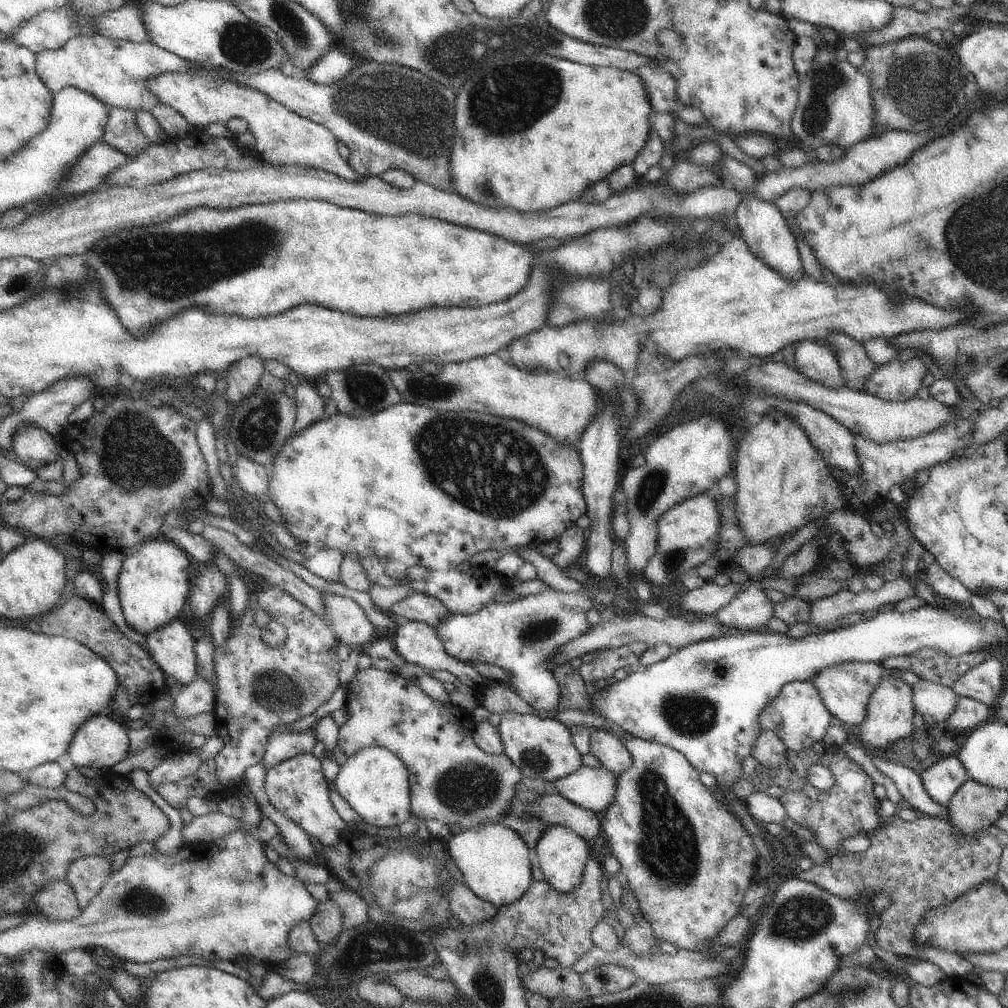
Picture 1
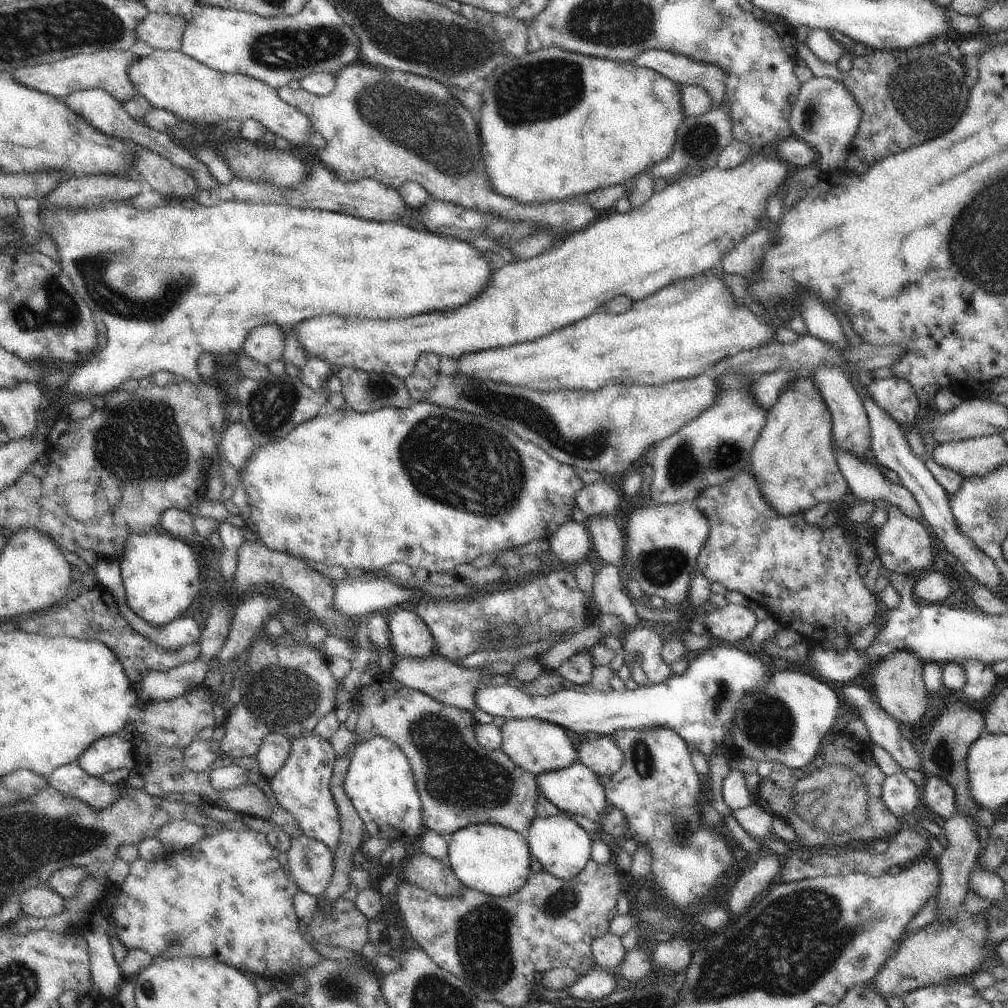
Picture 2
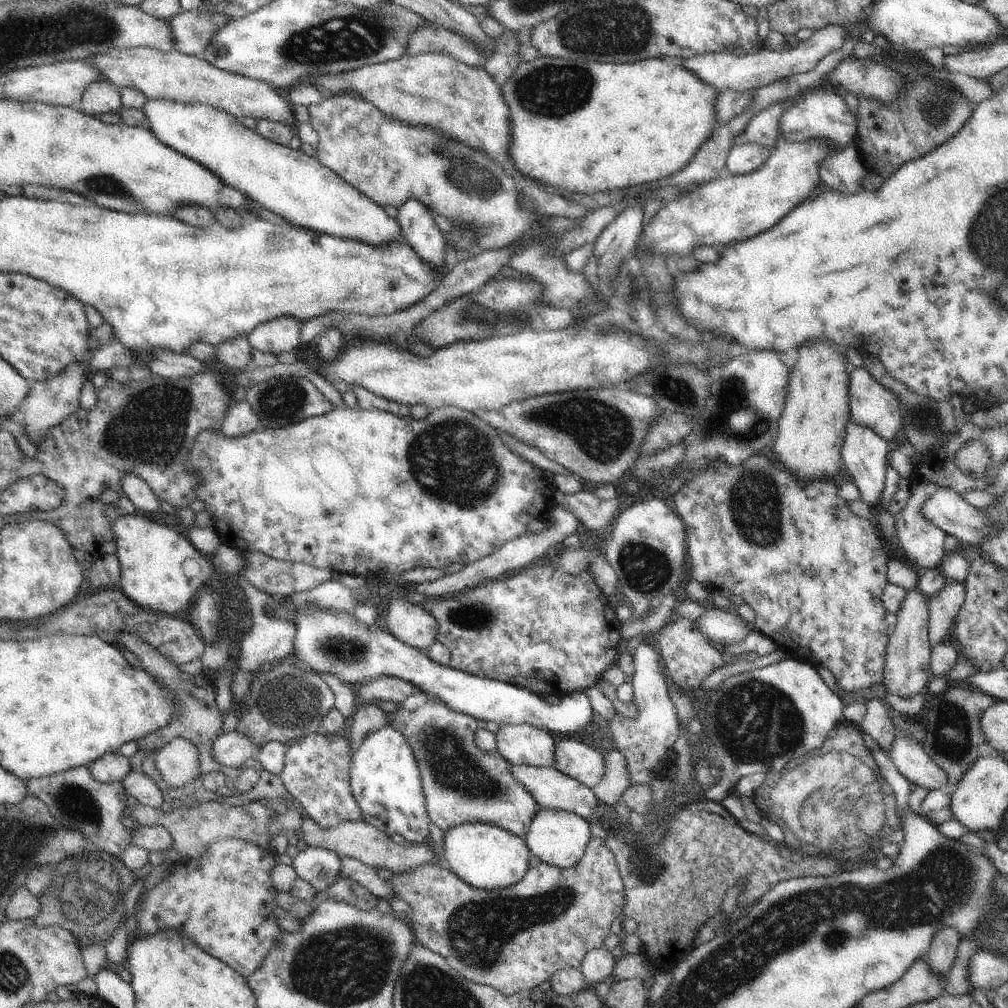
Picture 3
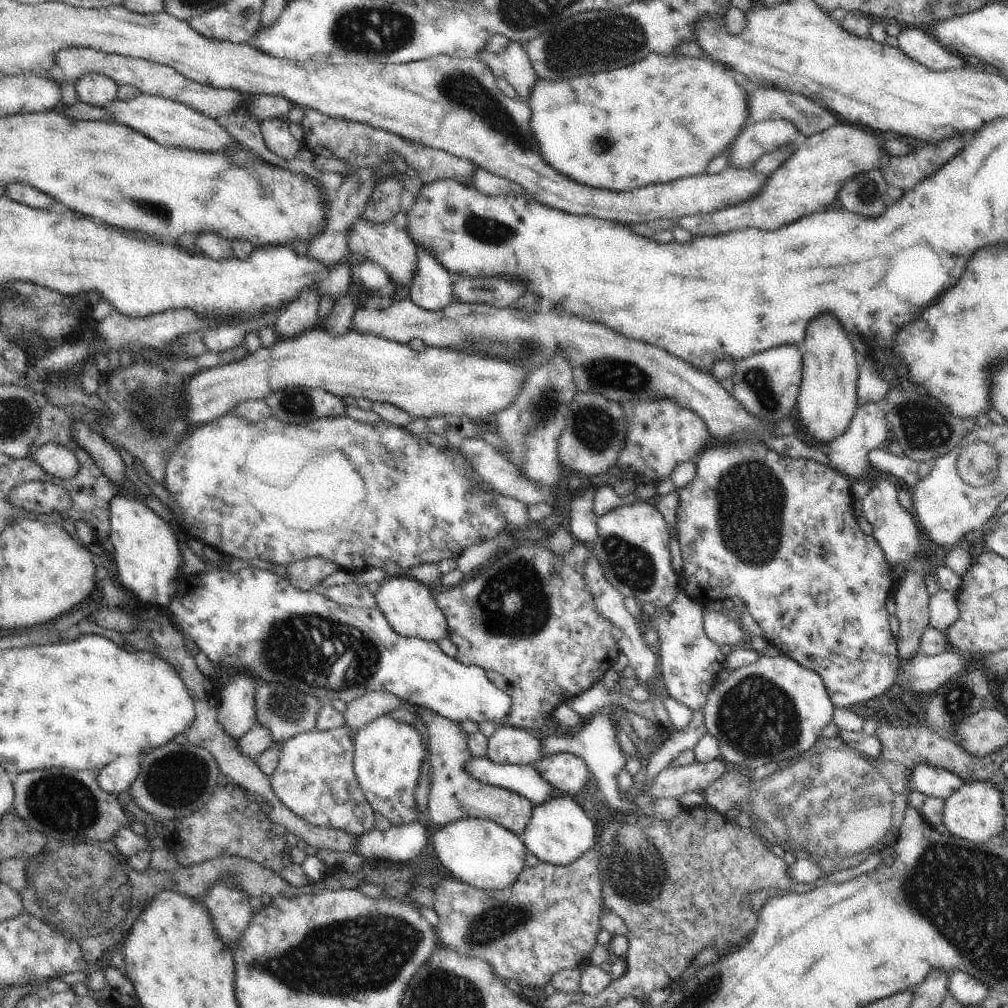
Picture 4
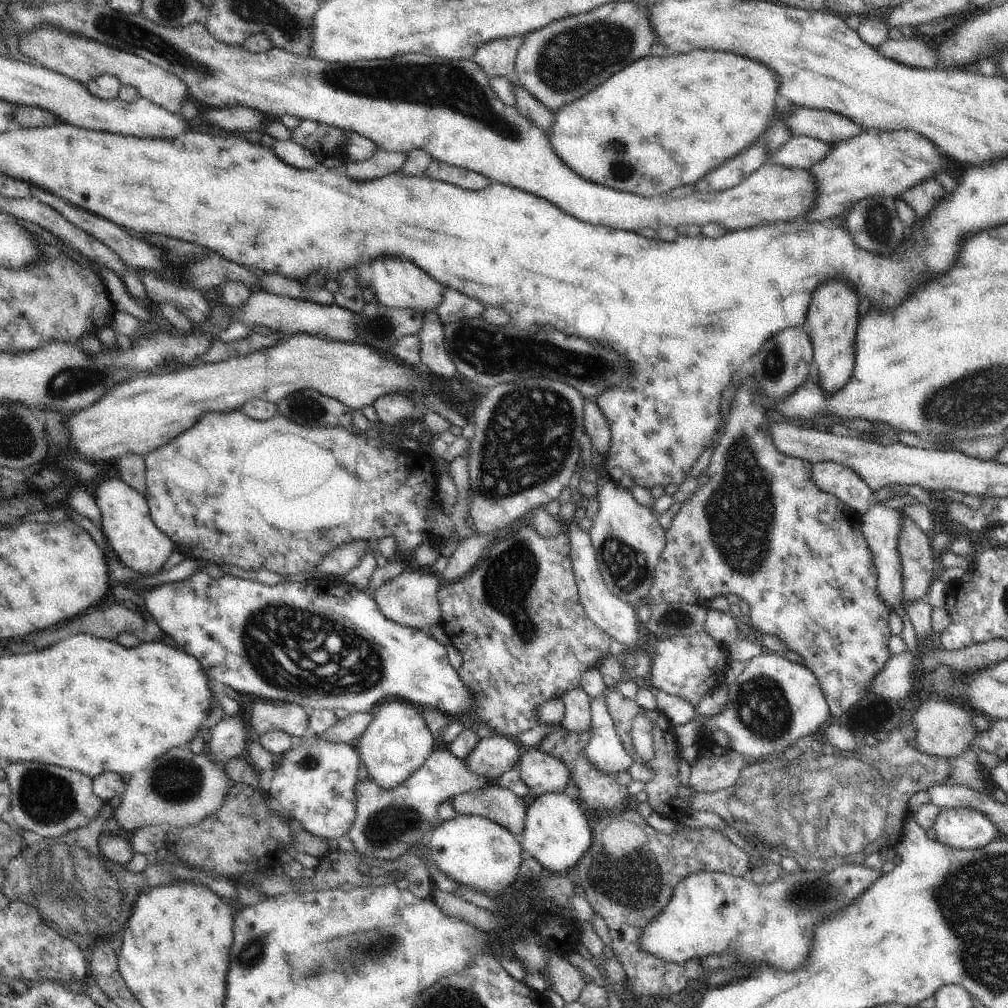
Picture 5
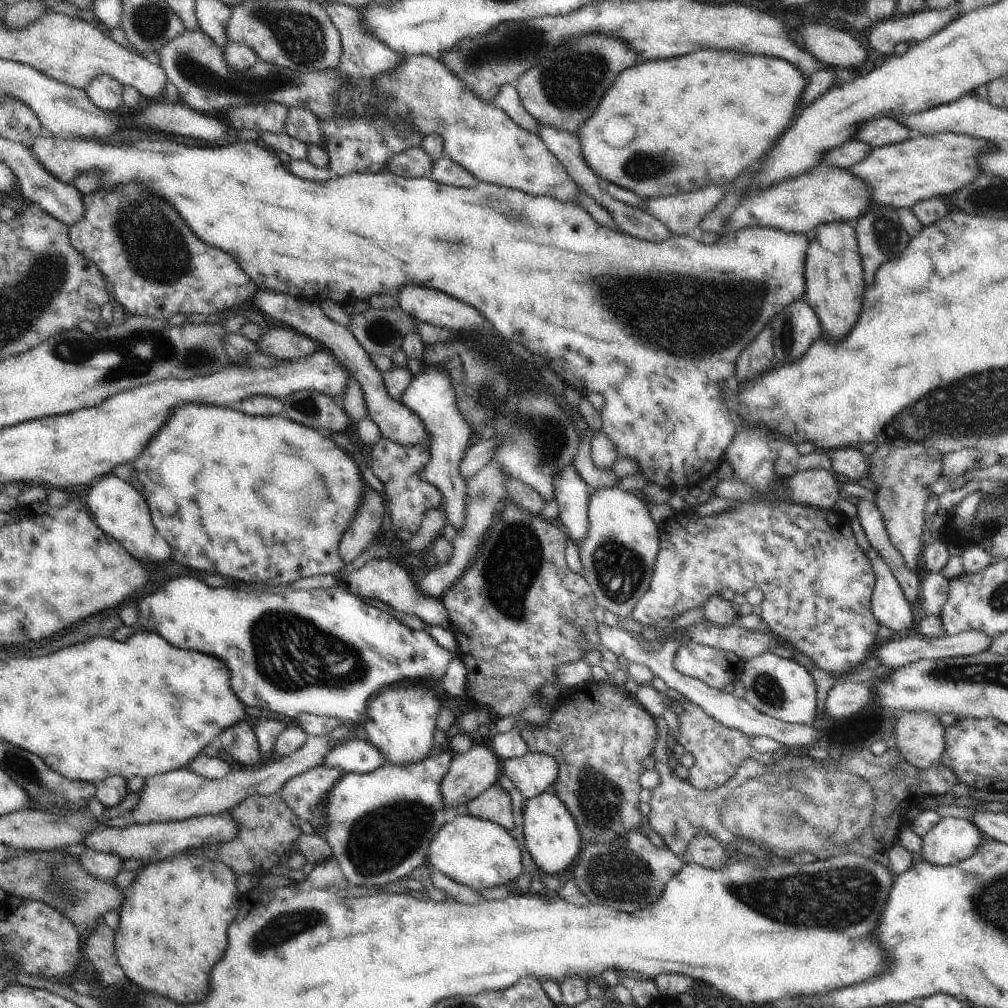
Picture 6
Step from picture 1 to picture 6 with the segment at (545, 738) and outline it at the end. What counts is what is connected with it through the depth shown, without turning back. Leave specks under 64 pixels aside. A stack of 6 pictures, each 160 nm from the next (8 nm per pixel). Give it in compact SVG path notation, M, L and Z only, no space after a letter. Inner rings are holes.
M488 742L485 745L477 745L462 754L455 755L451 759L449 771L441 782L441 795L445 810L460 810L467 804L478 798L487 788L490 788L494 783L498 782L502 765L500 760L493 753ZM501 770L501 771L500 771Z

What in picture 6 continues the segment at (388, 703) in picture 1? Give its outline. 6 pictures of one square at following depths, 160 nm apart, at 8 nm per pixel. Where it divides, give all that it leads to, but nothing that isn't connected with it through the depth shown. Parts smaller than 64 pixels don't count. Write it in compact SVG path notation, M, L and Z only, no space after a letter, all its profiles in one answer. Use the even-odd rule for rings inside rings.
M498 782L486 789L478 798L471 800L465 811L476 818L492 821L503 826L508 832L514 829L512 799Z

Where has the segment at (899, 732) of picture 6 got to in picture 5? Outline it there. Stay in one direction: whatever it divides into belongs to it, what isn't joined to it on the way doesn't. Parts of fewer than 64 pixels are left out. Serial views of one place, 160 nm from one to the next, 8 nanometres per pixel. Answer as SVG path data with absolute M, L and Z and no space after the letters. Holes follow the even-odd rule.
M934 699L920 705L911 719L916 733L915 749L924 754L945 759L970 749L971 740L979 733L970 722L970 712L971 710L960 704Z

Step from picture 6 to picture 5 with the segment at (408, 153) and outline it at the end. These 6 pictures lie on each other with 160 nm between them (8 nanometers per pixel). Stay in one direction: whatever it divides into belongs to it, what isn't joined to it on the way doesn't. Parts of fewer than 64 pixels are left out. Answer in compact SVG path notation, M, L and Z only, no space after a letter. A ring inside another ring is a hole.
M377 151L362 162L349 162L345 173L355 181L369 181L398 173L406 164L409 154L405 152Z

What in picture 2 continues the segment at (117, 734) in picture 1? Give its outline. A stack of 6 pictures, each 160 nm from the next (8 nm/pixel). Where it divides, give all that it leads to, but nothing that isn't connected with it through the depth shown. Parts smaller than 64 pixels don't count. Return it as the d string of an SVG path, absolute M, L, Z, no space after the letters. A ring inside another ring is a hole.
M111 735L97 740L77 763L90 776L100 777L124 766L131 770L136 761L136 741L124 742L118 735Z

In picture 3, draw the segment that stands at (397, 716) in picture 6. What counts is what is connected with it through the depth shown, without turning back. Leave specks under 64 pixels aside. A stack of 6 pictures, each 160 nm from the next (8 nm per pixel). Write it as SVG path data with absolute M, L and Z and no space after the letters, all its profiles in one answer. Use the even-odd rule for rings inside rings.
M386 725L370 733L362 744L355 750L350 773L350 786L353 797L355 798L358 808L360 808L360 818L367 823L375 826L380 832L390 836L391 834L400 834L406 838L408 844L419 844L426 839L429 834L428 813L425 807L425 794L423 793L422 779L419 773L419 766L413 751L408 743L409 740L404 736L400 729L392 725Z

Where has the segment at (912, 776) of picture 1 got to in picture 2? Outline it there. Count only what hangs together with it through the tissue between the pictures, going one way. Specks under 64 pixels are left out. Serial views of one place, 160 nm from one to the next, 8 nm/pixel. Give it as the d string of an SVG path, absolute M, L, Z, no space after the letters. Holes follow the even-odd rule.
M902 771L886 777L881 789L888 810L904 824L910 812L915 810L919 803L923 803L920 789Z

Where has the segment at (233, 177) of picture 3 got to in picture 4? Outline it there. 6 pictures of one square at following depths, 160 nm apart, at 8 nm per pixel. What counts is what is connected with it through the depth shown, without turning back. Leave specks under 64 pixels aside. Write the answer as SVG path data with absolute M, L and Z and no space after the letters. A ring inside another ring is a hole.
M141 93L140 96L129 101L123 101L116 97L111 103L100 108L103 108L109 115L112 122L141 132L162 146L196 148L196 150L220 150L220 148L227 149L228 147L239 149L242 147L209 115L158 95ZM363 214L353 227L352 232L350 232L350 252L362 254L366 260L372 260L372 262L376 262L381 267L384 267L390 282L394 284L394 287L398 288L398 296L409 295L410 287L419 270L417 246L414 246L414 244L405 231L395 228L392 221L385 224L372 225L363 218Z

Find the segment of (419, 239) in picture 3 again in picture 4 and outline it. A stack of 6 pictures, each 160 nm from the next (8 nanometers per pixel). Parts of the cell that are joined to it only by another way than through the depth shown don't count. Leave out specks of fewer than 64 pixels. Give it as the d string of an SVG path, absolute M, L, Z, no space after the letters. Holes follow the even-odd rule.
M417 246L418 271L408 297L426 311L442 311L453 302L452 288L456 276L447 272L423 247Z

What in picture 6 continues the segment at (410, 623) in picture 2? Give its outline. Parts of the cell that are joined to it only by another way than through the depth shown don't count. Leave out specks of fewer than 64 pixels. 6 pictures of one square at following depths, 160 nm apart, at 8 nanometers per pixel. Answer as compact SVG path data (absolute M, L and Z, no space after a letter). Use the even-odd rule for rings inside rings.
M376 557L366 562L362 567L346 573L343 582L350 593L354 593L366 600L382 600L382 602L386 602L398 612L416 614L430 627L442 626L444 630L453 632L453 624L449 619L448 611L444 608L442 602L440 603L440 599L436 600L419 593L414 582L408 576L408 572L388 559Z

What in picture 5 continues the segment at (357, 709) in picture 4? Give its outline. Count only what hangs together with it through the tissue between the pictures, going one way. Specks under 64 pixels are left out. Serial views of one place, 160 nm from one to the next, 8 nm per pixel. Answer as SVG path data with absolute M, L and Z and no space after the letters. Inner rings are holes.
M374 711L370 713L350 713L345 719L336 721L334 726L312 736L318 736L320 739L326 739L331 743L355 745L372 718L374 718Z

